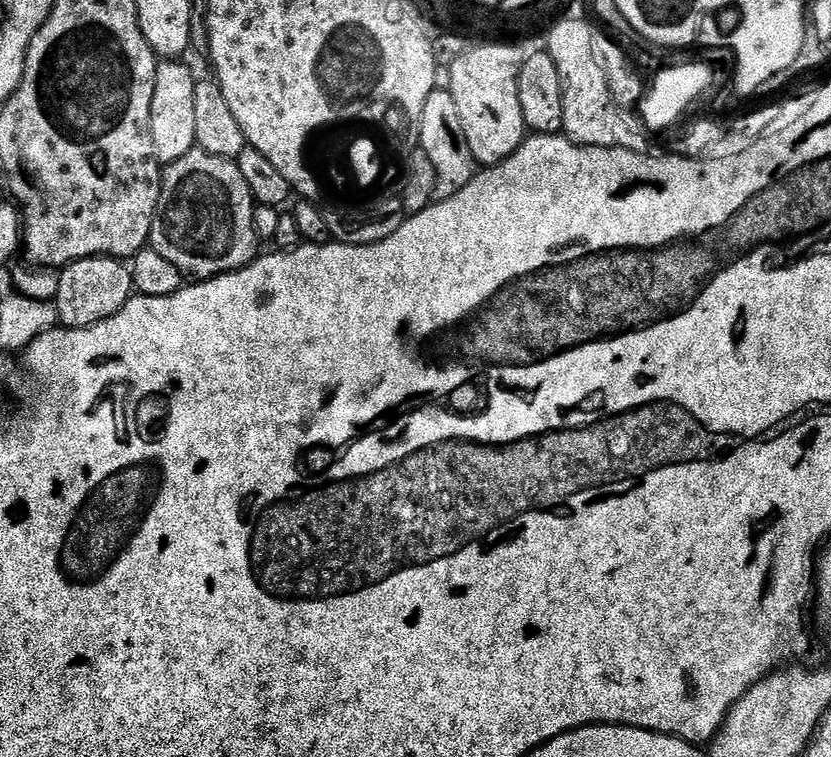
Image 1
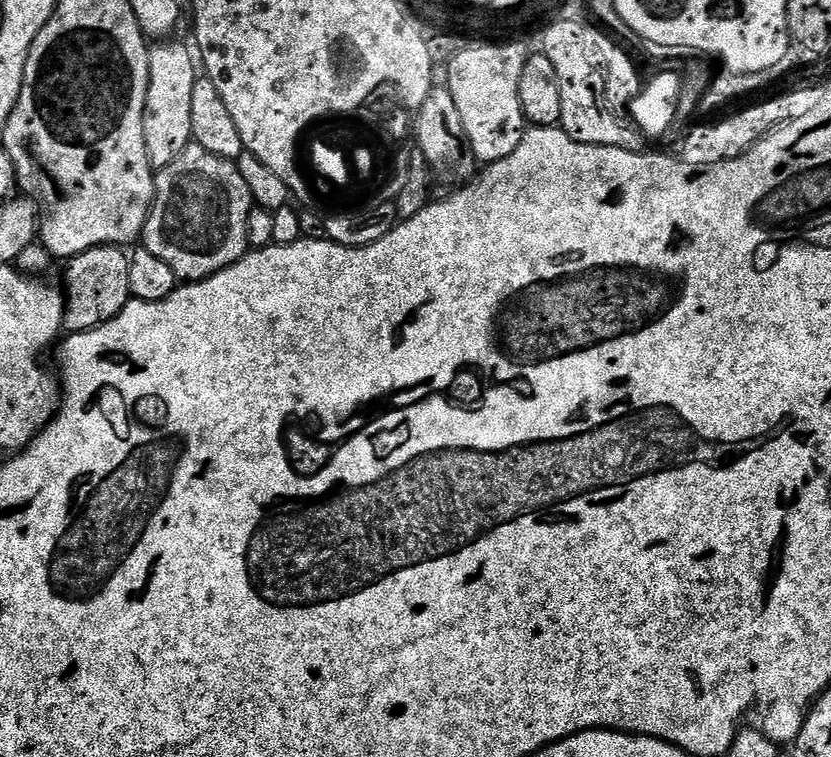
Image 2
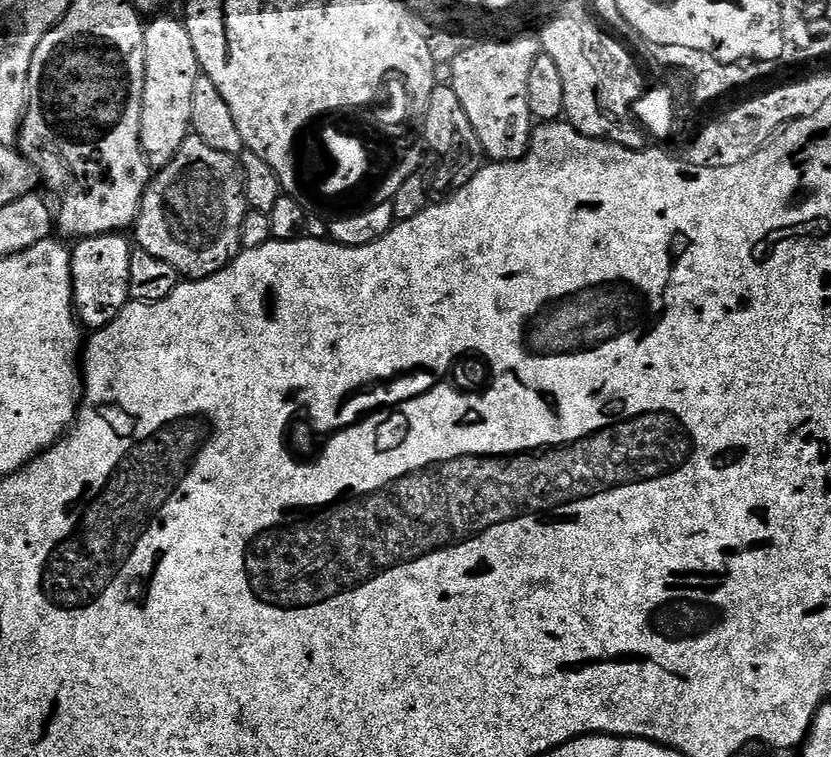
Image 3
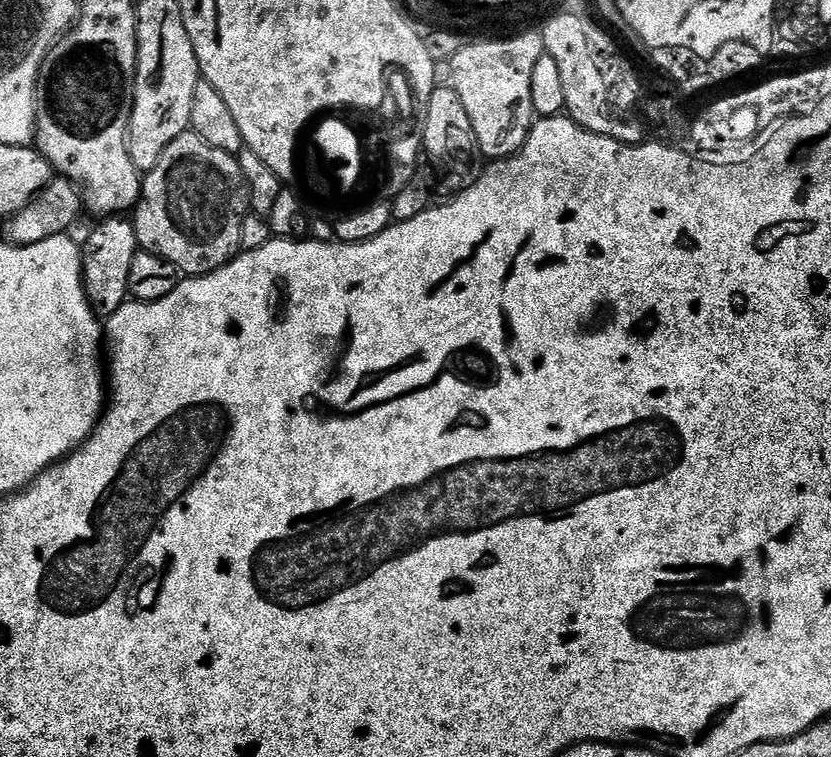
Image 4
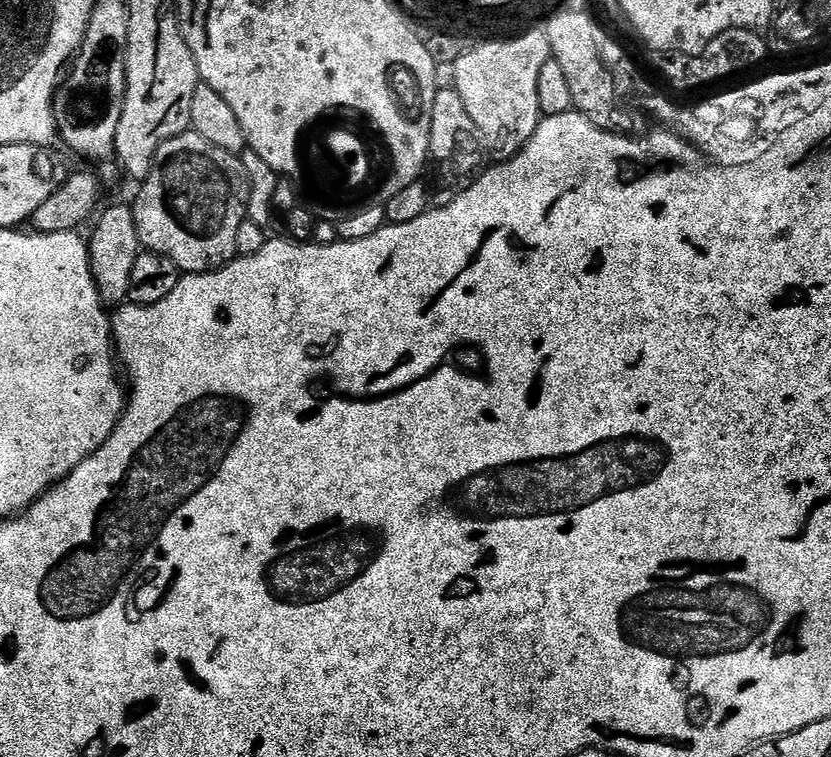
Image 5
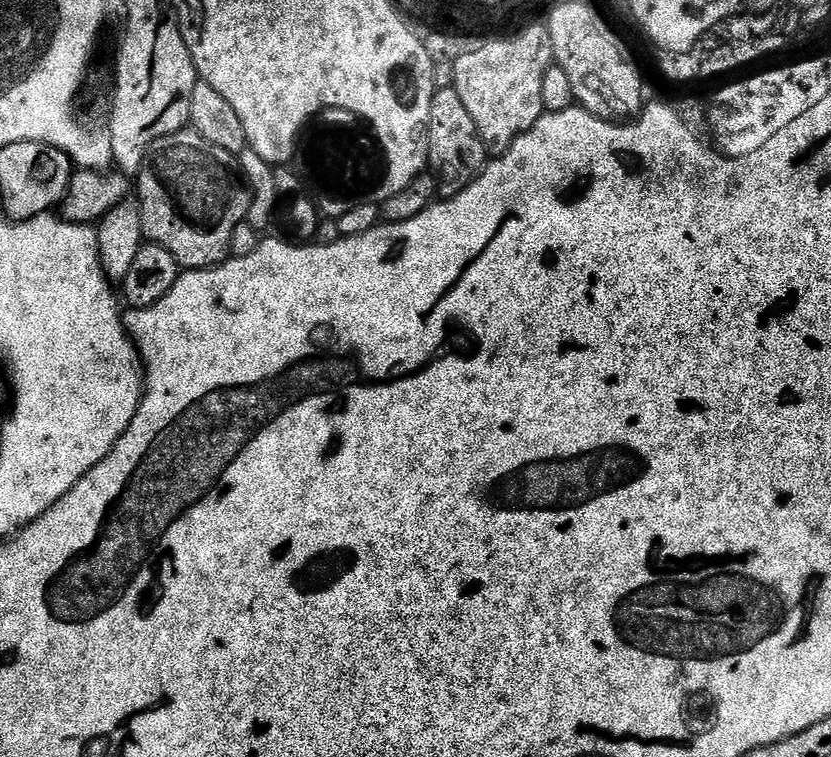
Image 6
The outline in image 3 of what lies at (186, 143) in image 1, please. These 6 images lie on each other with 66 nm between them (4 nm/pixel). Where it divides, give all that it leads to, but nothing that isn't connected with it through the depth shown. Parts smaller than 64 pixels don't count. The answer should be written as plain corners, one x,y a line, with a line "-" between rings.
160,14
155,17
156,20
150,23
144,30
144,89
142,90
142,114
140,115
140,145
144,151
144,157
148,159
148,167
152,170
165,168
174,158
174,154
178,154
178,150
182,146
182,142
186,142
192,132
192,119
190,118
190,98
194,94
194,82
198,82
198,78
202,74
200,71
200,63
194,54
194,42
190,42
190,34
185,30
183,23
179,19
171,20
170,17
164,16
168,14

